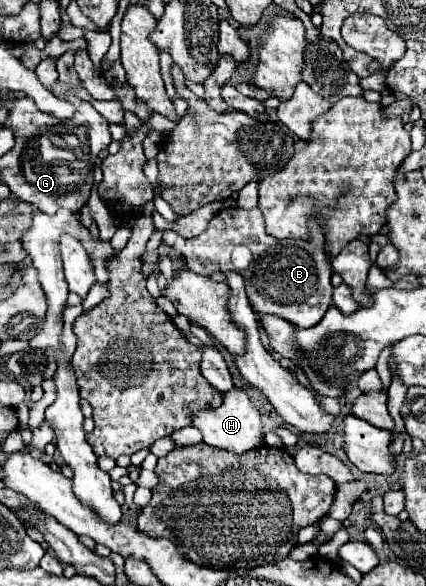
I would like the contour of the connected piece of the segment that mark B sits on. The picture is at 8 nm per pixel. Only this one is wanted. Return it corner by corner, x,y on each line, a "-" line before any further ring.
222,209
216,213
208,225
208,229
194,237
184,239
174,231
164,231
164,243
176,249
180,255
184,255
190,271
196,271
198,275
212,275
214,271
236,271
230,255
234,247
246,245
254,261
246,271
238,271
246,281
246,293
250,299
250,305
260,315
276,315
282,317
296,327
312,327
316,325
324,315
326,309
332,305
332,267
328,257
324,255
324,237
318,229
318,225
312,221
312,239
274,239
264,231
264,217
260,209

